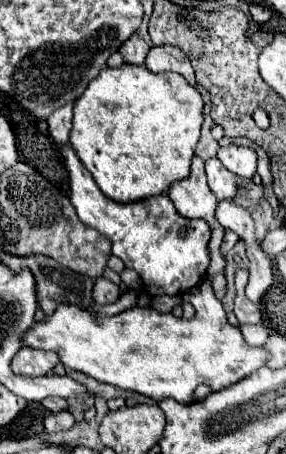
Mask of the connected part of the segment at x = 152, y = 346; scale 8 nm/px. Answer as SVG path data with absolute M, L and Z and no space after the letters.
M208 280L196 284L196 288L188 290L183 295L183 301L188 301L195 309L195 314L190 320L174 318L172 314L162 314L152 308L130 308L118 316L100 316L84 308L76 308L70 304L60 304L52 316L46 316L44 322L36 322L26 334L22 344L38 350L54 350L60 356L60 362L66 368L84 372L100 382L132 390L154 400L174 398L176 402L190 404L196 386L206 384L210 390L228 388L242 378L250 376L254 370L268 362L268 350L264 346L248 346L240 328L228 324L226 312L222 302L214 296L214 290Z

